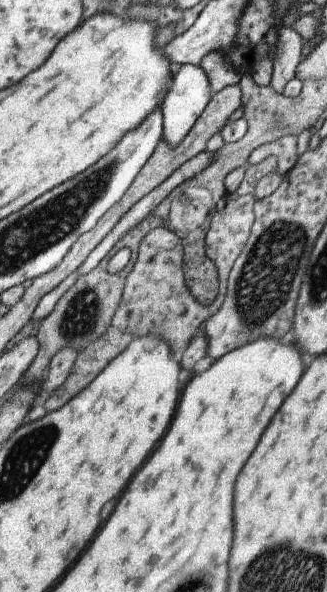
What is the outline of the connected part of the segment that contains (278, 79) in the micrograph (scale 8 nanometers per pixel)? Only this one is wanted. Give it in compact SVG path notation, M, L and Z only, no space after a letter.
M283 26L278 33L278 48L274 53L271 87L282 94L284 87L296 77L296 69L303 55L303 35L290 26Z

